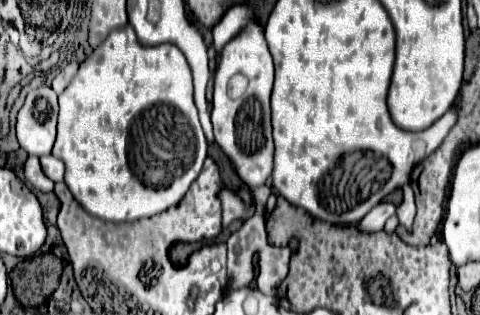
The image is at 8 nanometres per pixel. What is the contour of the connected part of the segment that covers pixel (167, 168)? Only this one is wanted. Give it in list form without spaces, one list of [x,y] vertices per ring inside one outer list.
[[[126,24],[110,32],[102,46],[94,48],[58,100],[58,136],[52,154],[66,164],[64,182],[88,214],[108,222],[148,218],[180,202],[198,178],[208,154],[208,142],[192,100],[190,66],[174,44],[142,46],[132,26]]]

